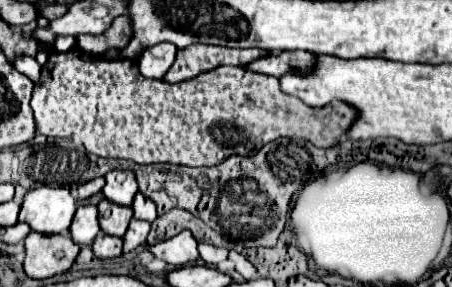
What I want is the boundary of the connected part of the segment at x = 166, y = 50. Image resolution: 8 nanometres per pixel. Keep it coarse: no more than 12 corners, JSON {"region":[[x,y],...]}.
{"region":[[155,44],[139,58],[145,78],[163,78],[177,48]]}

